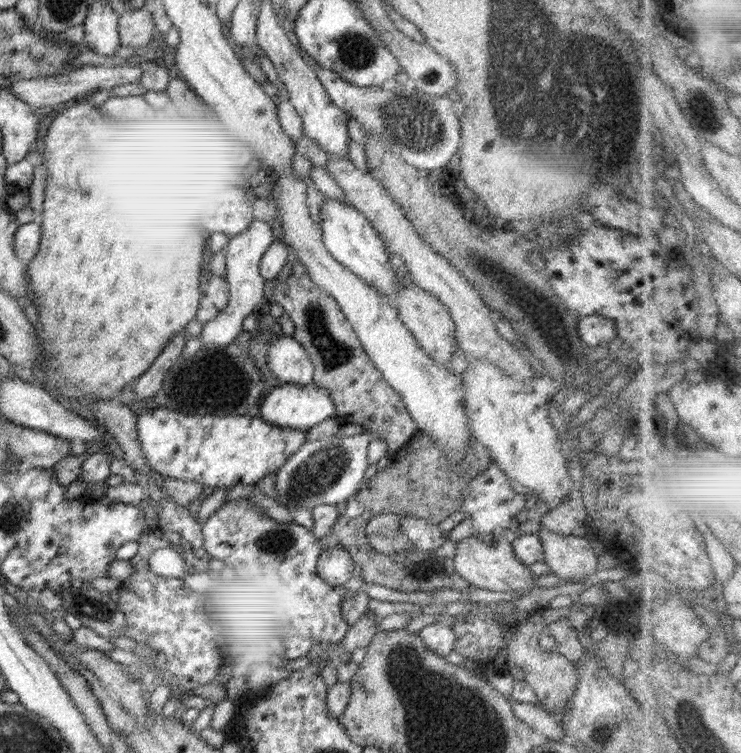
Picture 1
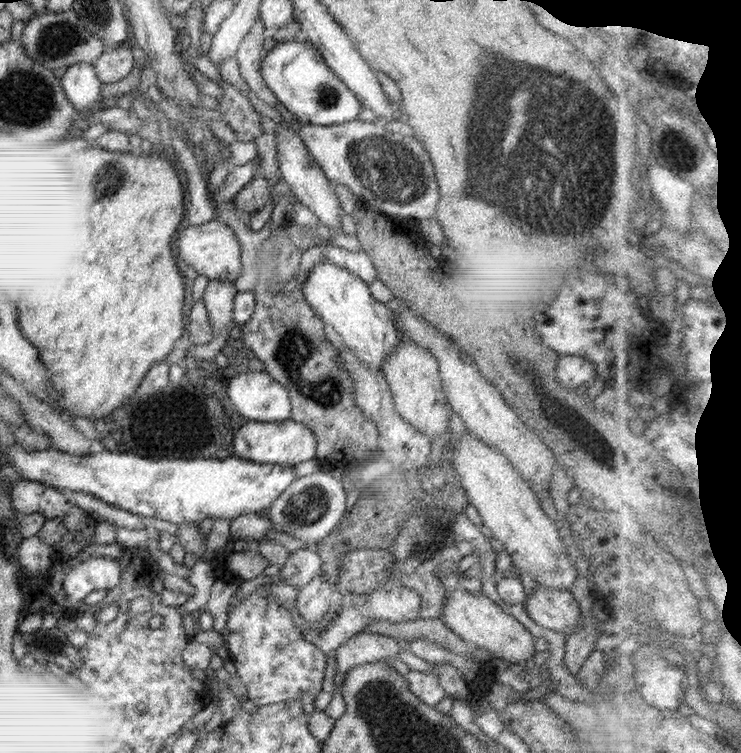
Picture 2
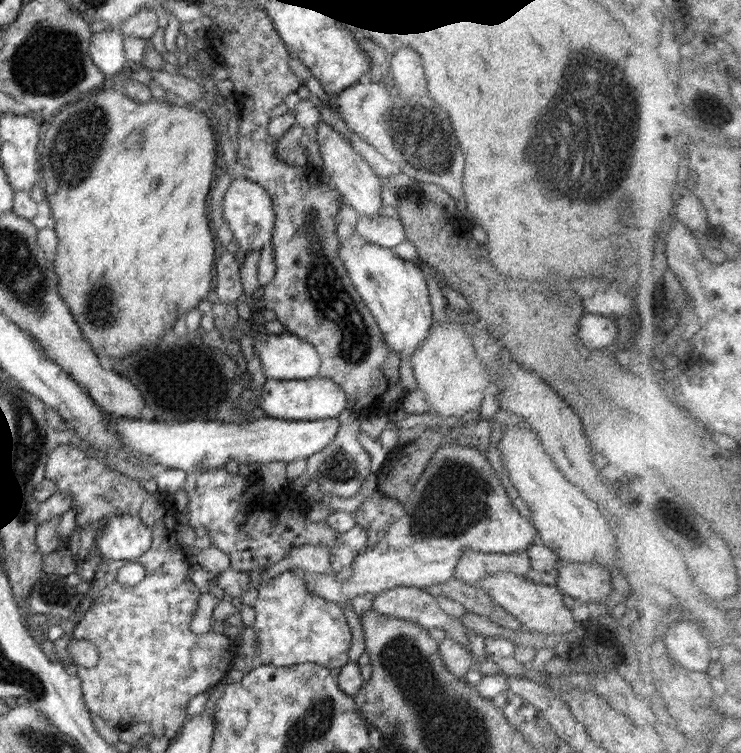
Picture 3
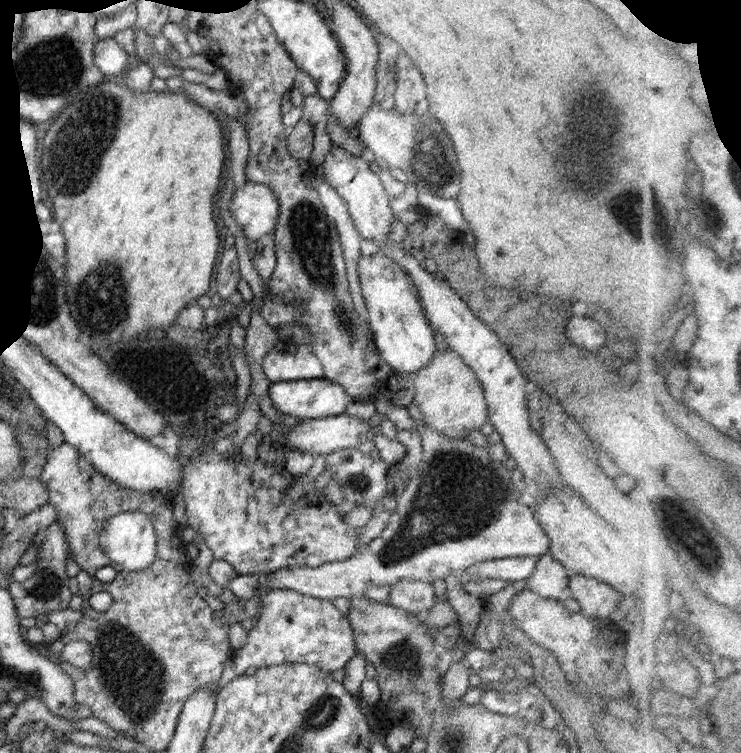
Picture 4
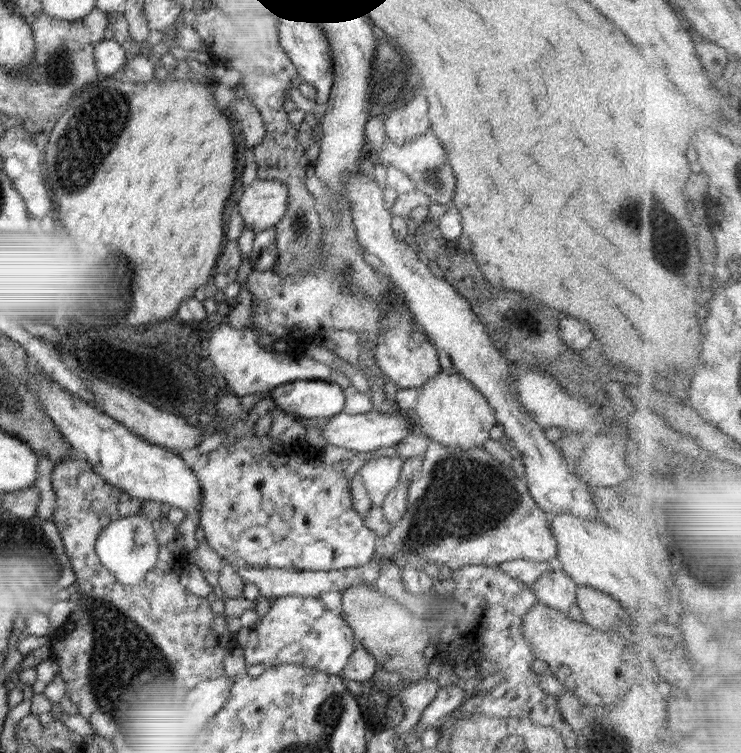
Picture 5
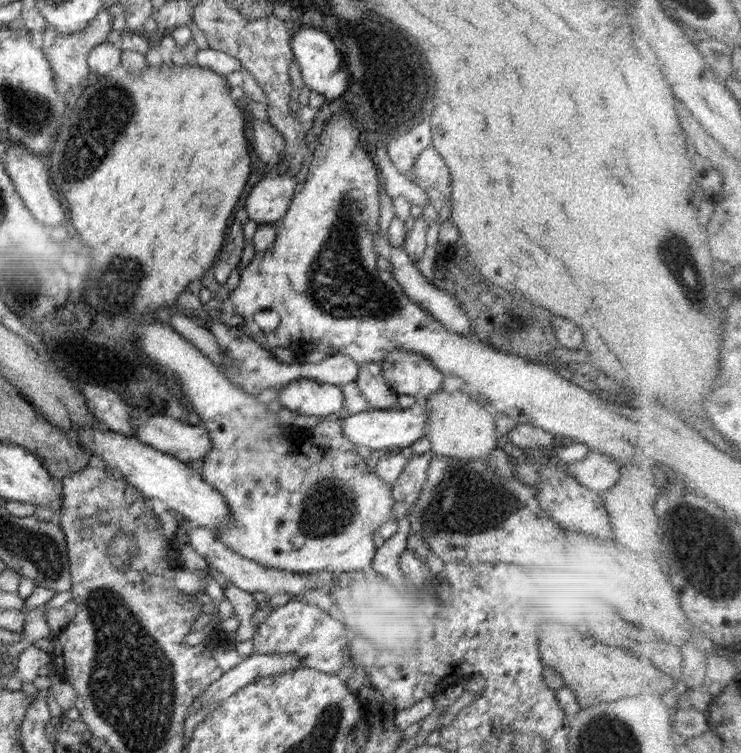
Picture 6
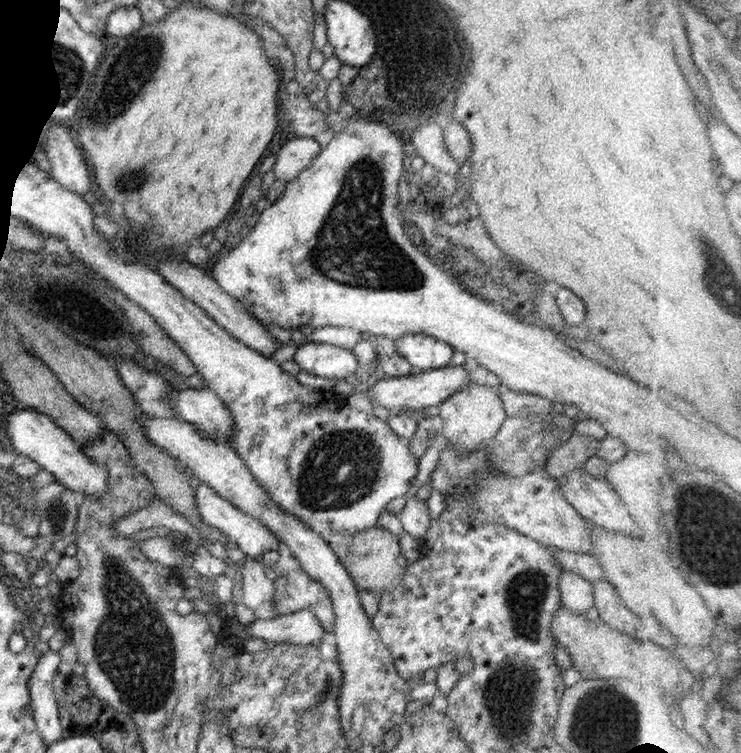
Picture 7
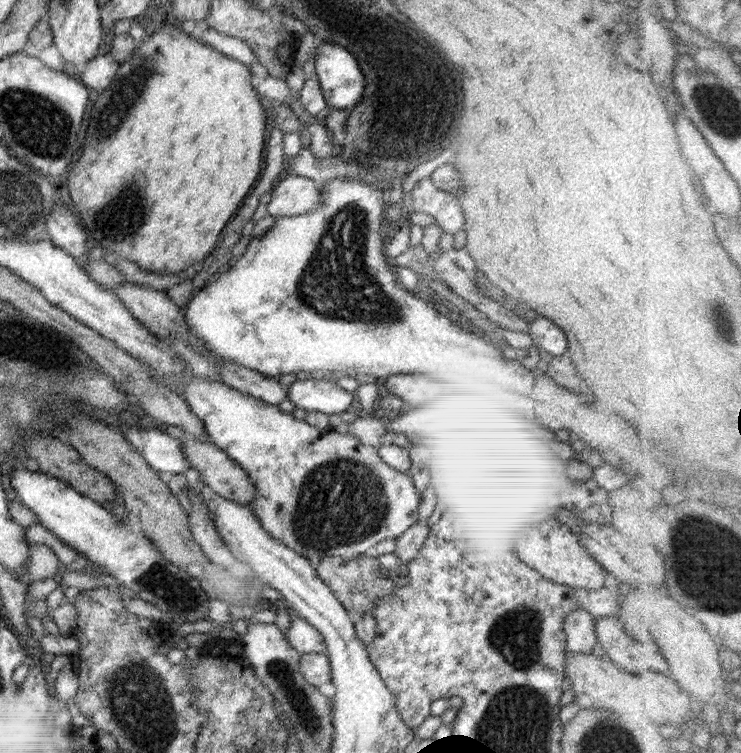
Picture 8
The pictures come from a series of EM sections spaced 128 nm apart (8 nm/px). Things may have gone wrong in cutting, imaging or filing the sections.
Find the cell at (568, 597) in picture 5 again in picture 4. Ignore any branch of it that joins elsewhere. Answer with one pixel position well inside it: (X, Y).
(550, 579)

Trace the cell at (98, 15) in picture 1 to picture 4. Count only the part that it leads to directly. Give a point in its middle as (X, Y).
(111, 58)

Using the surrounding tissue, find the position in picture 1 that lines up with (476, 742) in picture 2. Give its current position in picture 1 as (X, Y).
(500, 701)

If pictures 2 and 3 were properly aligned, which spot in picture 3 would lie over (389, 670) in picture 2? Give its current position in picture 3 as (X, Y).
(413, 629)

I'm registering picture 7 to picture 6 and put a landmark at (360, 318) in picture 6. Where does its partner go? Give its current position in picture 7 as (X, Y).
(373, 283)

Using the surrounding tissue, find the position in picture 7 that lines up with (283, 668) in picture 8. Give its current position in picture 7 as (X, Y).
(284, 630)

